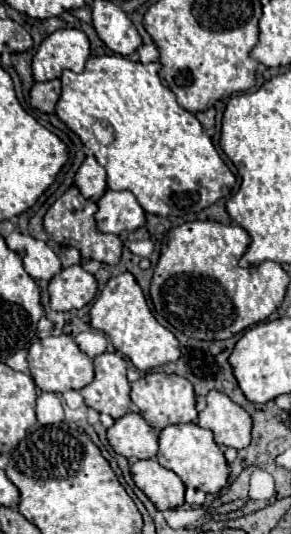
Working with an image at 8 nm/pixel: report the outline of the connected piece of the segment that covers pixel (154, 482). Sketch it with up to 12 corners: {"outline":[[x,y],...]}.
{"outline":[[156,458],[130,466],[158,510],[184,504],[184,484]]}

